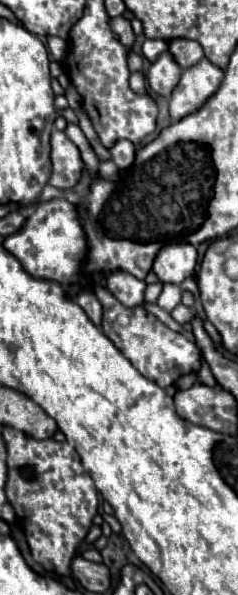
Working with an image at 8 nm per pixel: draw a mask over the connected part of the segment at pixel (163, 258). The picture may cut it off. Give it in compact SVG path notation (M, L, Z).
M172 243L160 249L152 271L158 275L162 283L180 285L188 275L194 273L196 263L198 263L198 251L194 245Z

